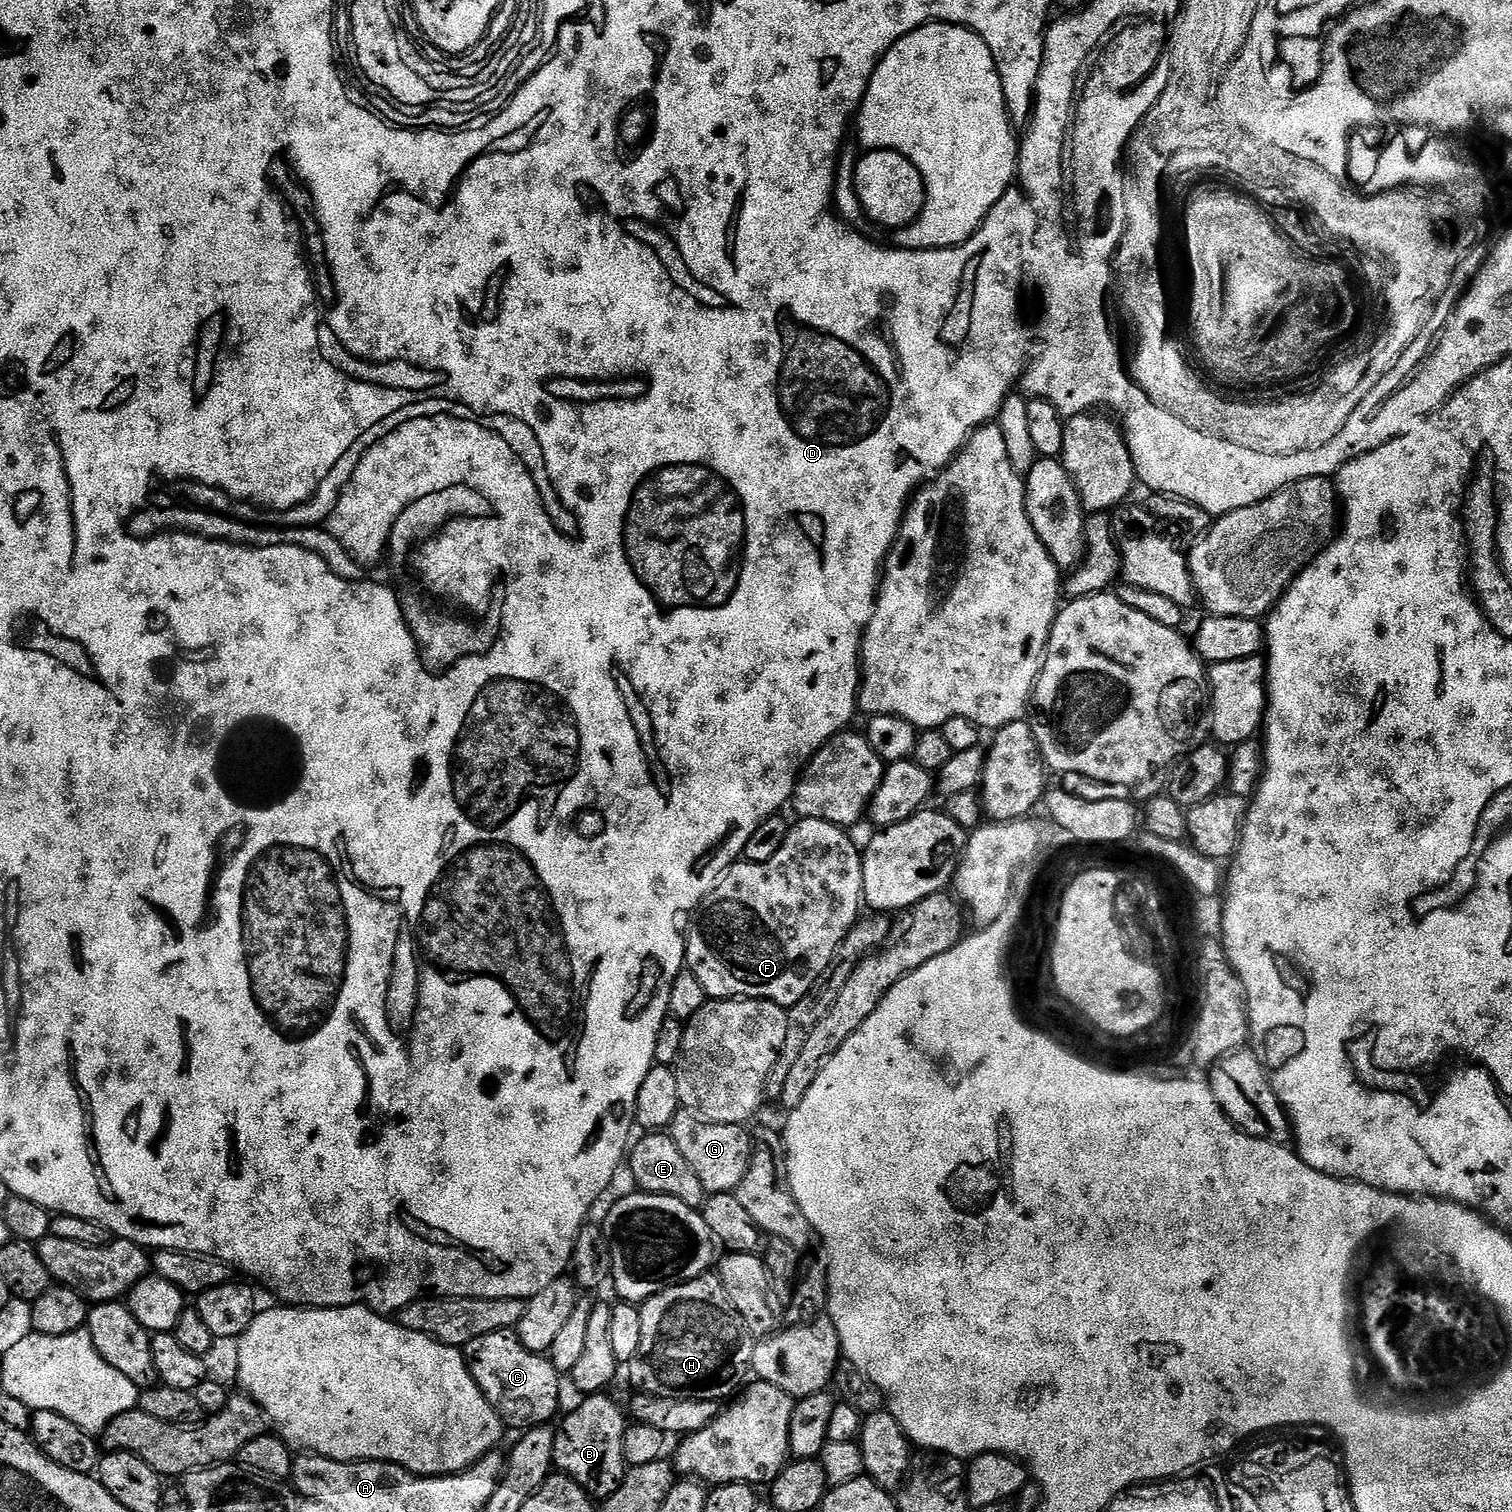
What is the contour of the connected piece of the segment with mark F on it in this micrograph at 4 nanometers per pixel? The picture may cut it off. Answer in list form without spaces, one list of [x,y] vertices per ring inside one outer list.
[[[797,819],[789,827],[786,834],[786,842],[782,842],[782,847],[778,849],[778,854],[770,858],[770,862],[750,862],[744,860],[737,862],[716,881],[716,884],[694,910],[691,917],[692,929],[686,932],[686,968],[702,982],[706,994],[713,1000],[730,1000],[733,998],[747,998],[749,1000],[769,1000],[785,1010],[793,1008],[806,994],[810,994],[810,986],[822,978],[826,966],[830,966],[830,958],[834,958],[834,950],[846,938],[849,930],[856,925],[856,921],[862,915],[862,901],[864,891],[862,890],[862,852],[851,840],[849,833],[845,829],[834,826],[830,822],[821,820],[801,820]]]

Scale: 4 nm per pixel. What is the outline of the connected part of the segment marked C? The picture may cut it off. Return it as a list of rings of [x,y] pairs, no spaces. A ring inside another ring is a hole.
[[[512,1330],[482,1334],[465,1344],[462,1351],[478,1390],[509,1429],[527,1430],[549,1423],[560,1404],[562,1374],[547,1355],[526,1350]]]

